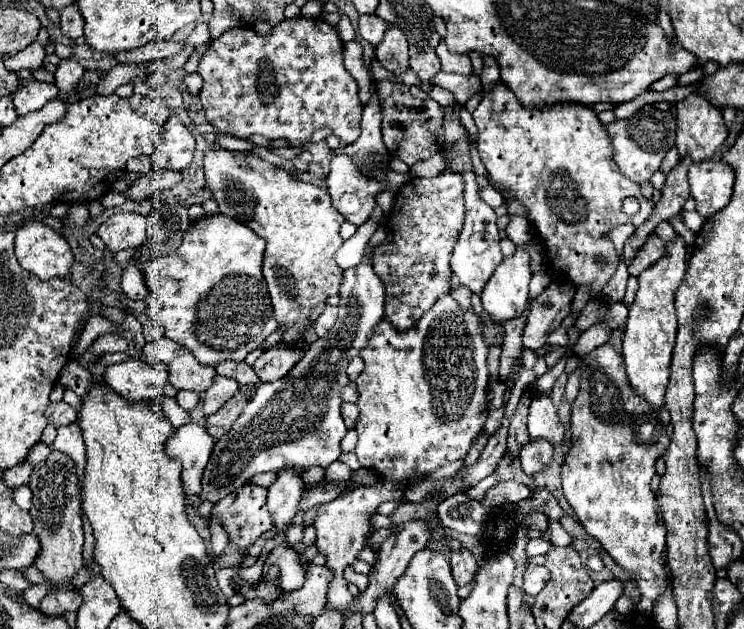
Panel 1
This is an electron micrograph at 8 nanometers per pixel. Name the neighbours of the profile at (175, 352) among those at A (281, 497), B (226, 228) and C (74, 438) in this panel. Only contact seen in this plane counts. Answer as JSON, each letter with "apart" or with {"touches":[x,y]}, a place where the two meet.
{"A":"apart","B":{"touches":[190,352]},"C":"apart"}

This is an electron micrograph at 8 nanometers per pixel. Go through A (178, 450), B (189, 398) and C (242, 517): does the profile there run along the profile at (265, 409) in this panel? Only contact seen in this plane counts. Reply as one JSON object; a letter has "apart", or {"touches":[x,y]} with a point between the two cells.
{"A":{"touches":[204,469]},"B":"apart","C":{"touches":[231,492]}}

